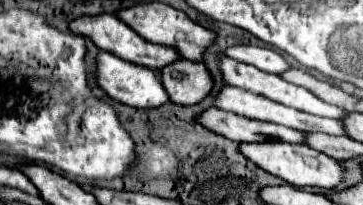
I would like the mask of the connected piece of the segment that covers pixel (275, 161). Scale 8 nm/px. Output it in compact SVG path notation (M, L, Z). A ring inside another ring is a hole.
M260 141L260 143L238 143L238 151L250 159L260 169L284 179L286 183L294 187L322 187L322 189L334 189L342 181L342 167L336 159L316 153L314 149L306 145L292 145L284 141Z

